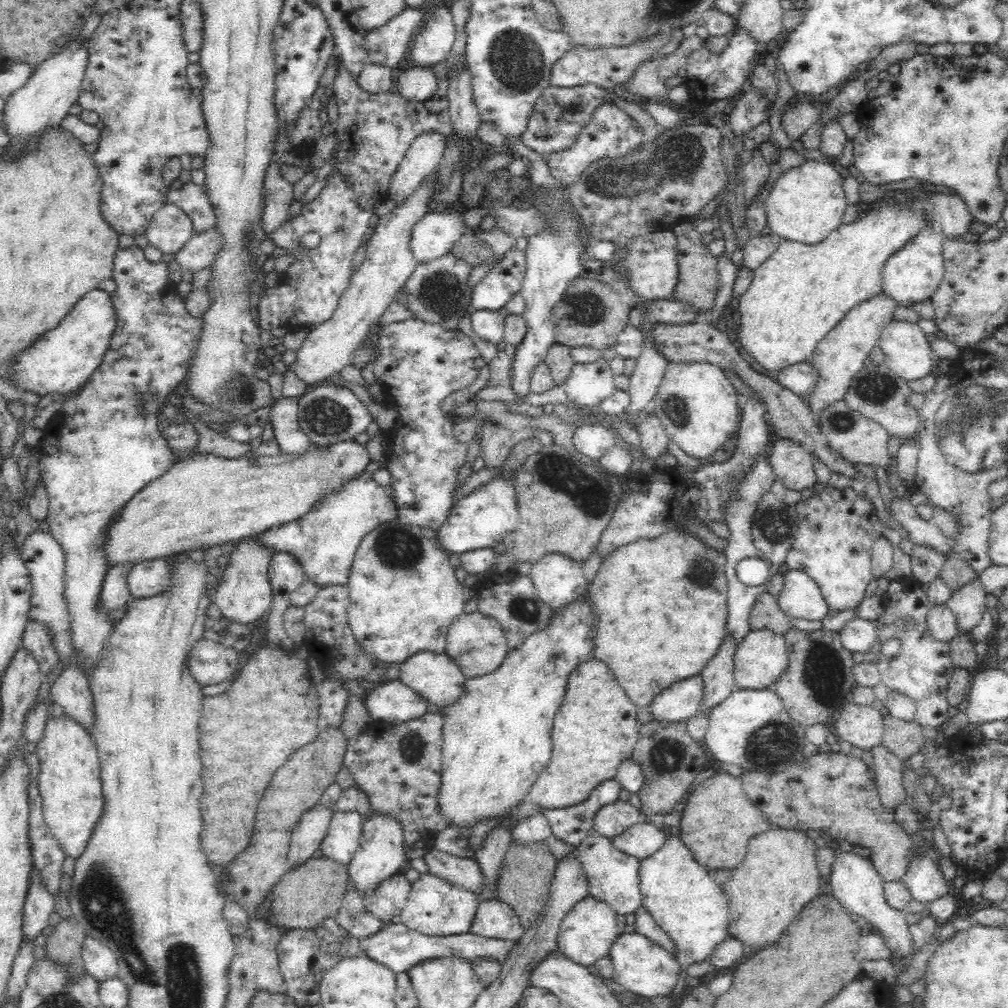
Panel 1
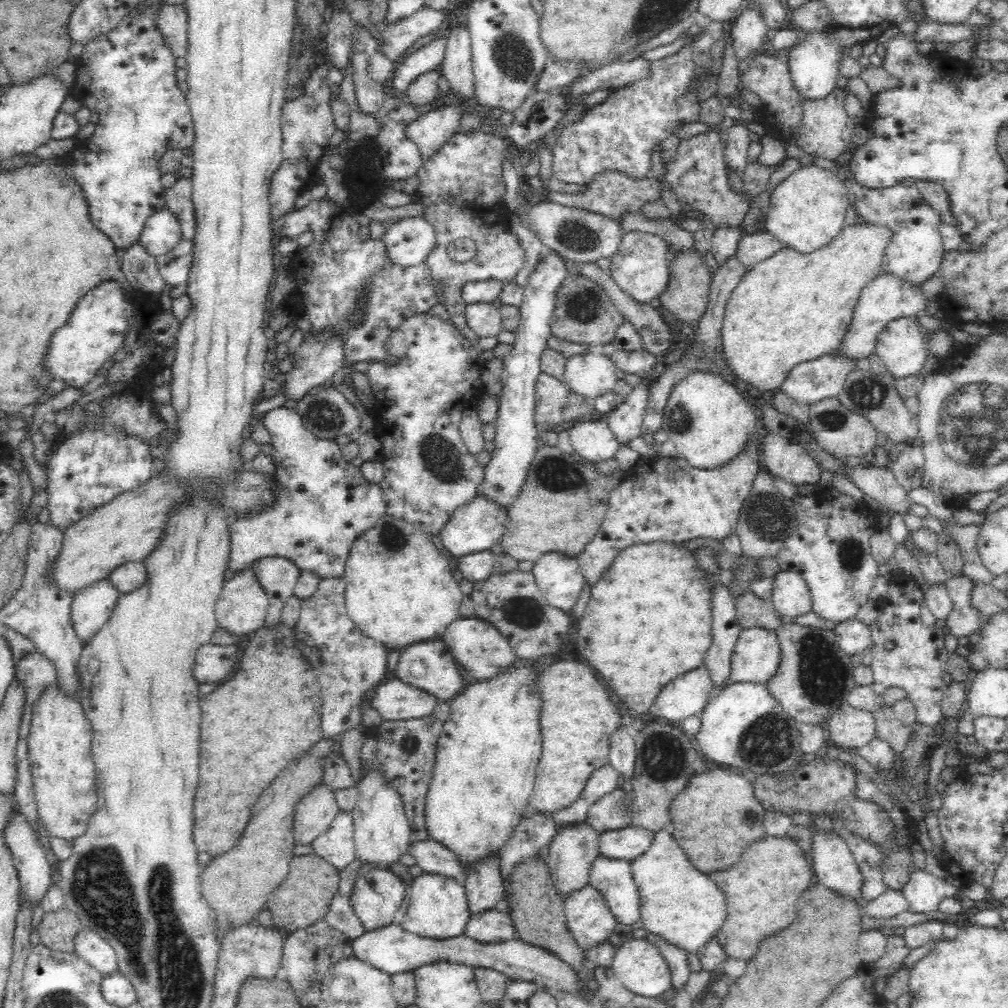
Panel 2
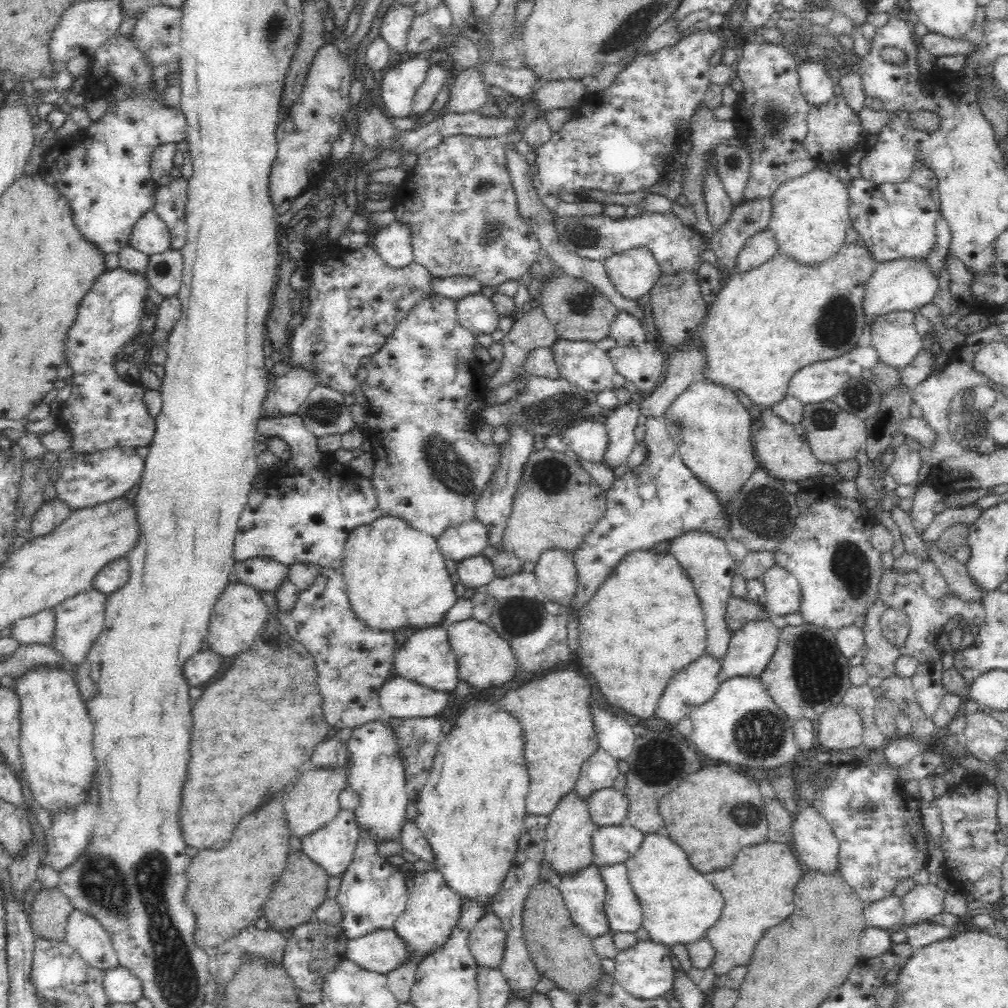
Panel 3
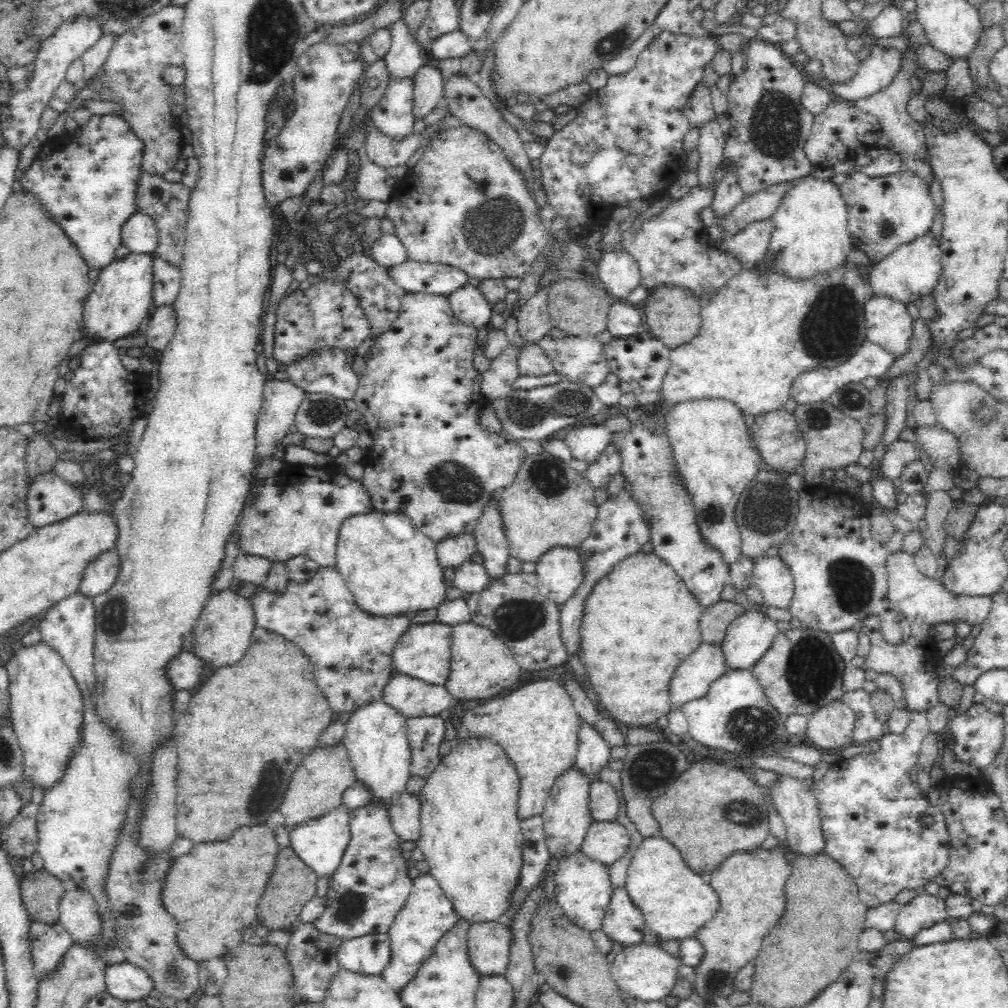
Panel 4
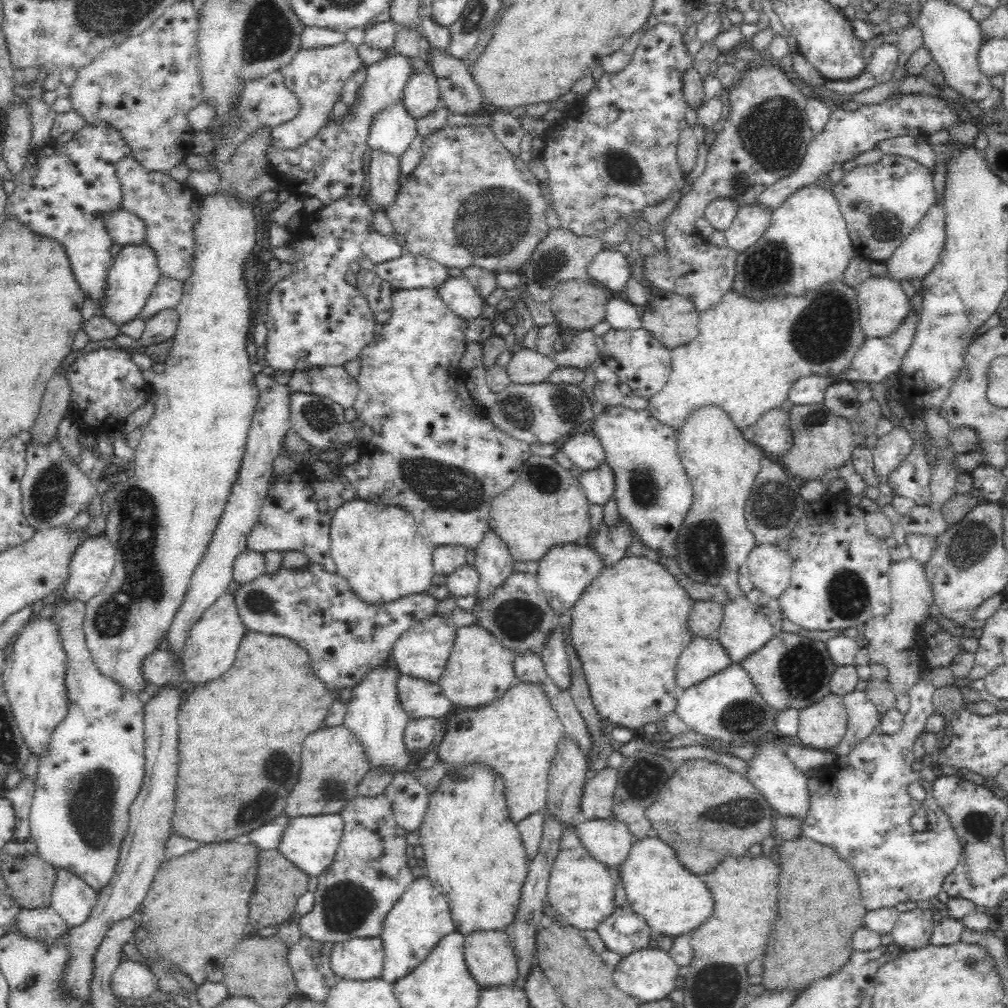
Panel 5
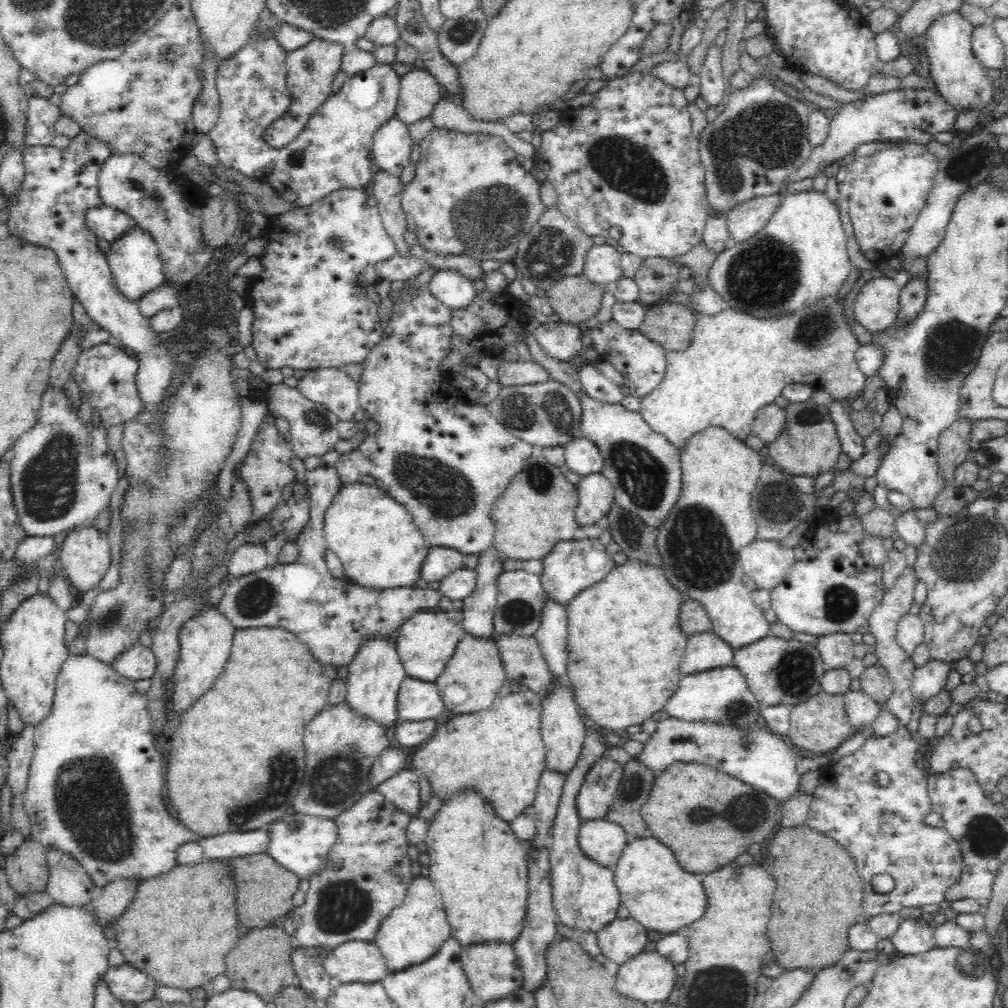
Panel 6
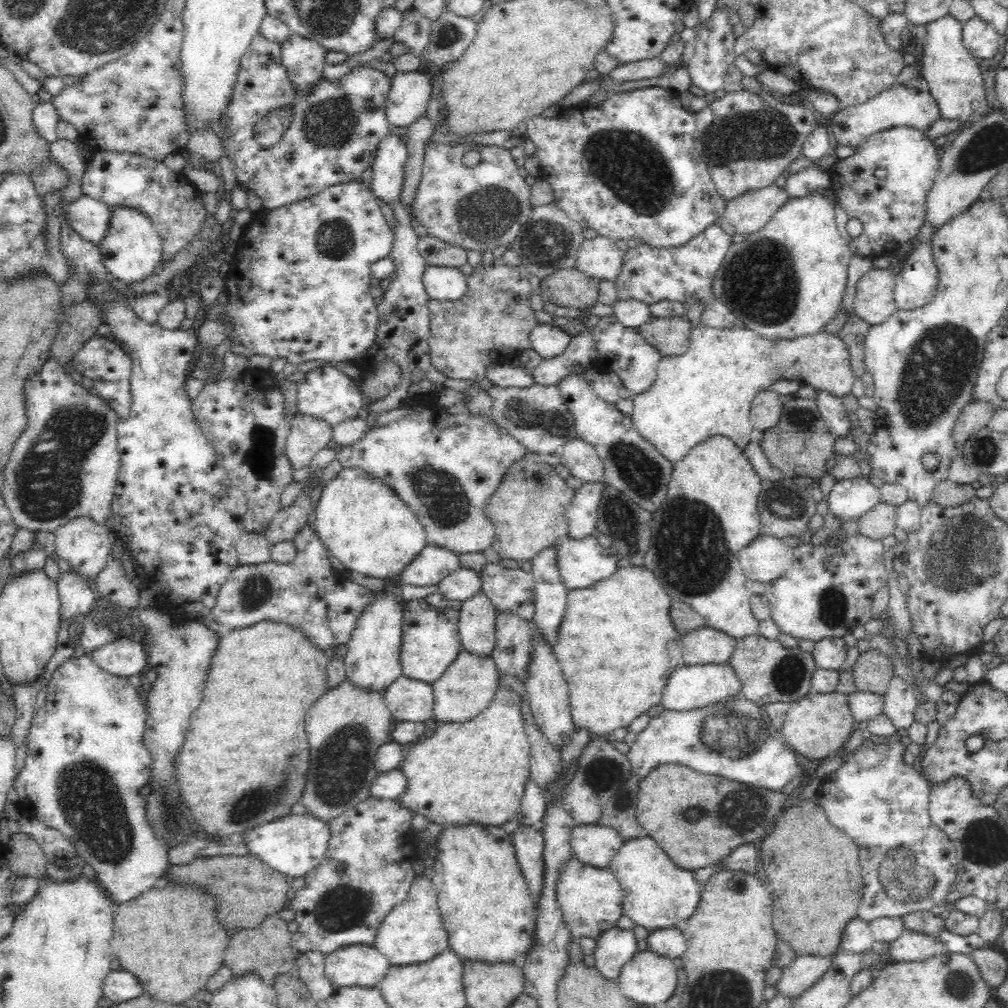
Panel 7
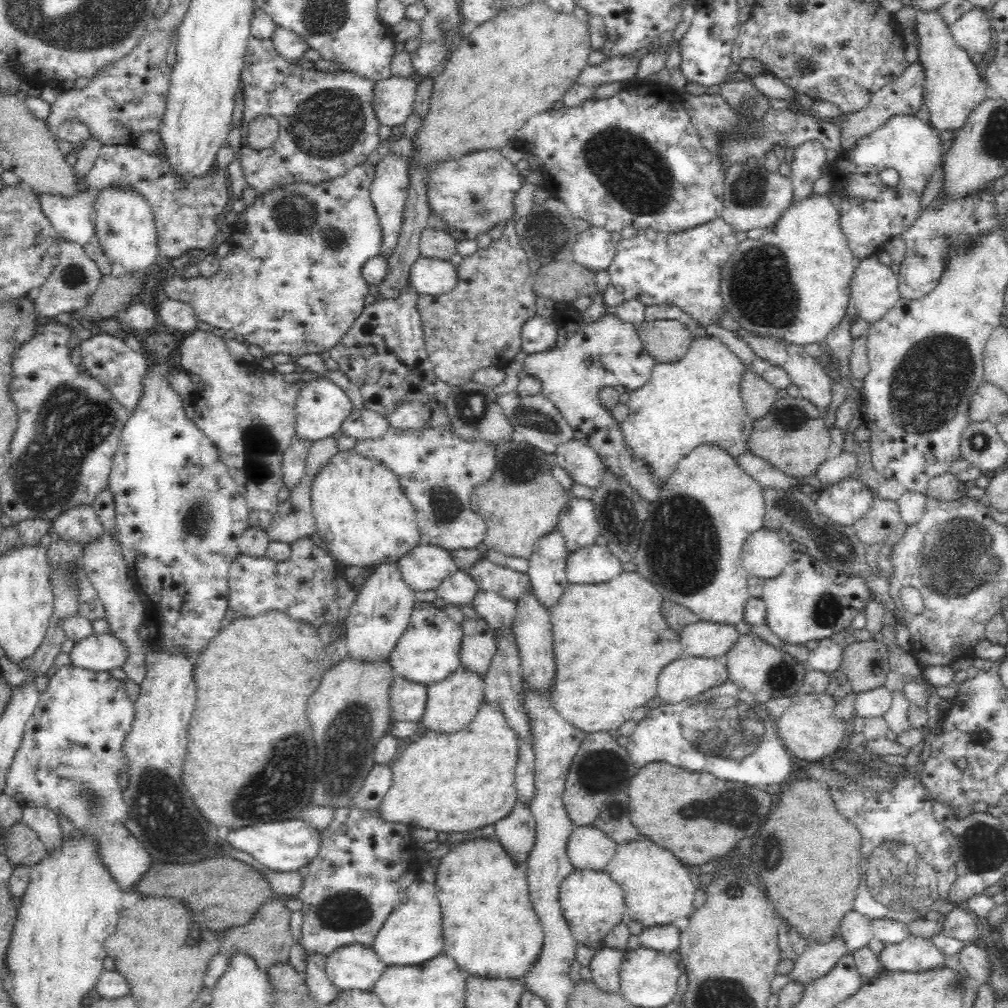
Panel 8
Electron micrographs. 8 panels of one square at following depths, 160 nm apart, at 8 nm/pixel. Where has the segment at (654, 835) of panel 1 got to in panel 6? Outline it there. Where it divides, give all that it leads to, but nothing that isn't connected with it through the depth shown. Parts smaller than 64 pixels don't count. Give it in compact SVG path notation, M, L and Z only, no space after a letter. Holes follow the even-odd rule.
M606 818L583 821L577 839L578 846L586 857L609 868L614 867L629 843L626 831Z

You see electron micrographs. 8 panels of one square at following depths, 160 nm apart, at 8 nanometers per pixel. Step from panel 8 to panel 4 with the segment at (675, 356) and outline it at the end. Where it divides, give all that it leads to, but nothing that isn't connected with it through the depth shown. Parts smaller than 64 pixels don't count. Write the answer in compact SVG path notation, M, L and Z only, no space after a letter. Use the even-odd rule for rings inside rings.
M662 285L649 290L648 298L642 304L641 311L648 330L669 349L690 342L698 334L703 303L692 291L678 286Z

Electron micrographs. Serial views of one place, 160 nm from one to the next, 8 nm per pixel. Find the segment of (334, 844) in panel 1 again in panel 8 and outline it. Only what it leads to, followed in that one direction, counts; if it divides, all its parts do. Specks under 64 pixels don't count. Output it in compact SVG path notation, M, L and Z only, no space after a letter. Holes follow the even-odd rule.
M302 820L264 822L228 832L228 842L234 846L234 849L247 852L260 864L277 872L298 871L302 866L306 866L318 854L320 838L321 832Z

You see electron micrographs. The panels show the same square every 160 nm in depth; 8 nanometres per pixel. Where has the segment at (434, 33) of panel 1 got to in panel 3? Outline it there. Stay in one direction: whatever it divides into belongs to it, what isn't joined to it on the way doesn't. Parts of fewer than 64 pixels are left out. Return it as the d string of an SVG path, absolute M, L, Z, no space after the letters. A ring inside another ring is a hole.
M411 55L410 58L395 62L386 70L380 80L384 113L390 120L409 117L411 106L418 87L424 82L430 68L426 58Z

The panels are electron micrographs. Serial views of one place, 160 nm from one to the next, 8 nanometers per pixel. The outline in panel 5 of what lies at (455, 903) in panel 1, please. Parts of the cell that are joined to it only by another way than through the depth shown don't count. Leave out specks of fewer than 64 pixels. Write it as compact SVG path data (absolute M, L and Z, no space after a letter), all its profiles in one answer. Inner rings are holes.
M426 876L415 879L390 910L379 935L384 950L382 979L393 983L404 978L430 954L446 934L452 932L455 932L454 921L446 898L434 889L433 883Z

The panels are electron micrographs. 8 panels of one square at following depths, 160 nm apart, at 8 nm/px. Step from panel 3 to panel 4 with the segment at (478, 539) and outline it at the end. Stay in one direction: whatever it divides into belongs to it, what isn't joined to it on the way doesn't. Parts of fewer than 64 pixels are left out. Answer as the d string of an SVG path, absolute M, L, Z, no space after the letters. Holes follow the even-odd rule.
M460 534L454 538L446 538L436 543L437 559L442 568L452 568L460 566L469 560L470 556L476 552L475 535Z

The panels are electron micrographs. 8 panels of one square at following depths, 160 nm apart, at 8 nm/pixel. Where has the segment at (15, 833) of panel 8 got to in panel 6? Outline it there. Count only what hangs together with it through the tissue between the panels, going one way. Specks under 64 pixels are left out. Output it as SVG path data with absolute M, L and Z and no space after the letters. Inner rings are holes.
M28 837L6 857L6 875L19 896L47 888L49 869L45 854L45 847Z

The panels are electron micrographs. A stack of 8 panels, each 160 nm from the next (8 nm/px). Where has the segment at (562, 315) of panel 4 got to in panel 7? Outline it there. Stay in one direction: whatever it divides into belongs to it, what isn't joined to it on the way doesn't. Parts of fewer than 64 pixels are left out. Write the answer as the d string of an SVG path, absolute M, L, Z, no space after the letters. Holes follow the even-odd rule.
M576 267L554 270L539 282L539 294L546 303L577 309L593 306L598 288L596 278L590 278Z

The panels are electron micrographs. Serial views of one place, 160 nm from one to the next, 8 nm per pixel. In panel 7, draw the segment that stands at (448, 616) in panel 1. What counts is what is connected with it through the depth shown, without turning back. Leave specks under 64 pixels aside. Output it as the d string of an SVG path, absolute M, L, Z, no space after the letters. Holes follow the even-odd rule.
M343 467L334 478L318 488L314 504L315 531L322 544L337 558L346 572L360 572L374 578L398 576L414 560L414 556L427 545L425 529L414 511L377 476L362 468Z

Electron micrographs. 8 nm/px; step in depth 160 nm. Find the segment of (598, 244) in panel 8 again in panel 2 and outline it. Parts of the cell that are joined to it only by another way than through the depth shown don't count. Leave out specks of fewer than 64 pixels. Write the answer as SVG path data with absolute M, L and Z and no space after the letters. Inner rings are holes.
M628 231L618 252L610 256L608 273L615 283L634 300L649 303L664 292L670 280L669 262L666 259L666 241L659 235L641 231Z

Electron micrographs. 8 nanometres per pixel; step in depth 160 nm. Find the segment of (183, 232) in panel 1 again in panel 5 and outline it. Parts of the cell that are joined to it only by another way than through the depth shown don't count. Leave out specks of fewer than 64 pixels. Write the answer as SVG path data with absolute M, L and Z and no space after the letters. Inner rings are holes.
M118 208L118 210L110 212L108 216L100 214L100 219L102 219L102 225L112 242L120 246L142 244L146 241L144 222L127 210Z

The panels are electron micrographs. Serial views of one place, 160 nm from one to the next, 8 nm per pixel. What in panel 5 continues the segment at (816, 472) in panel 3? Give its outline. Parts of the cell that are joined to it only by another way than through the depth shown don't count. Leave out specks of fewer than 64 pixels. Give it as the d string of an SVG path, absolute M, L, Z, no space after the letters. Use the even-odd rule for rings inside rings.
M776 408L766 412L756 423L754 444L764 452L782 457L792 447L789 414Z

